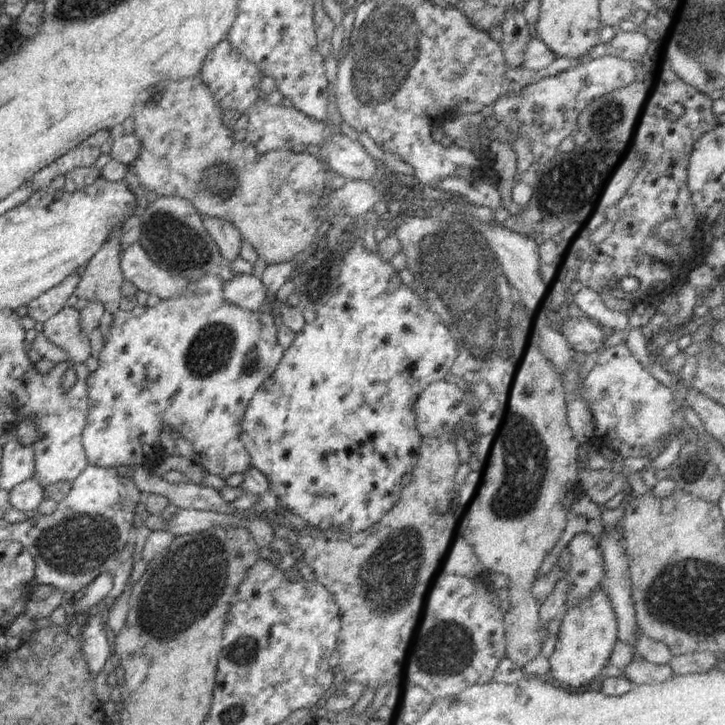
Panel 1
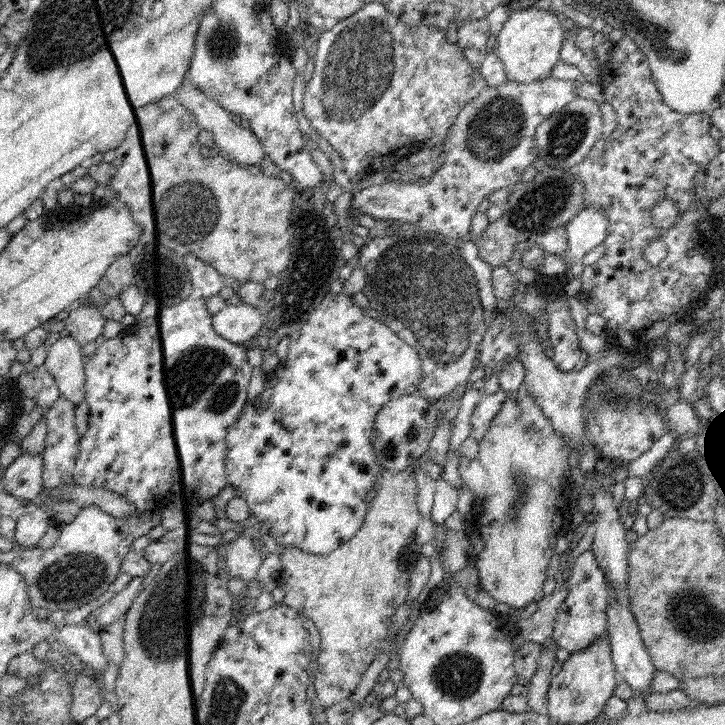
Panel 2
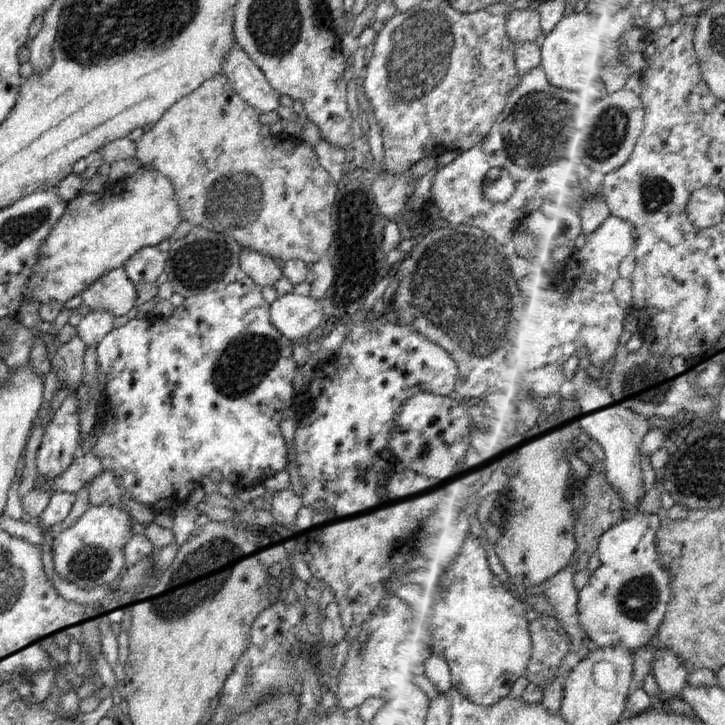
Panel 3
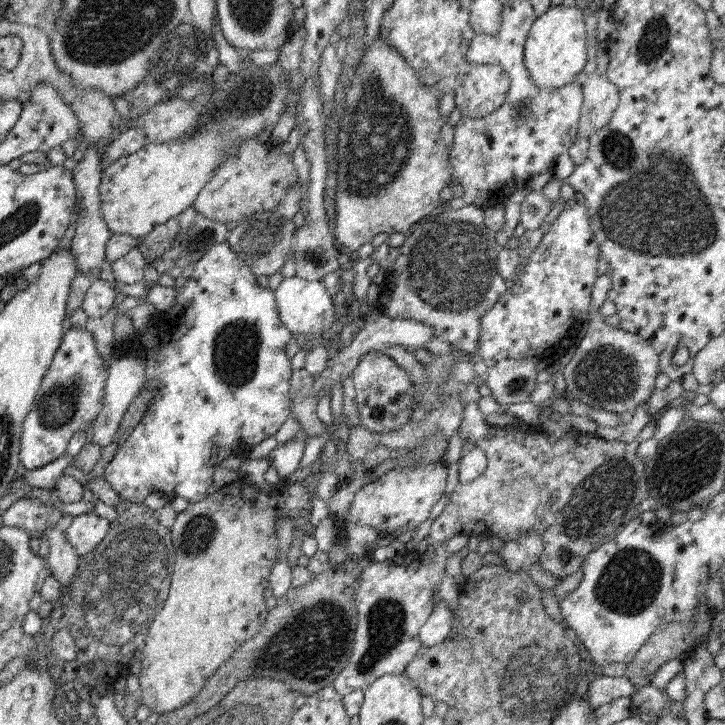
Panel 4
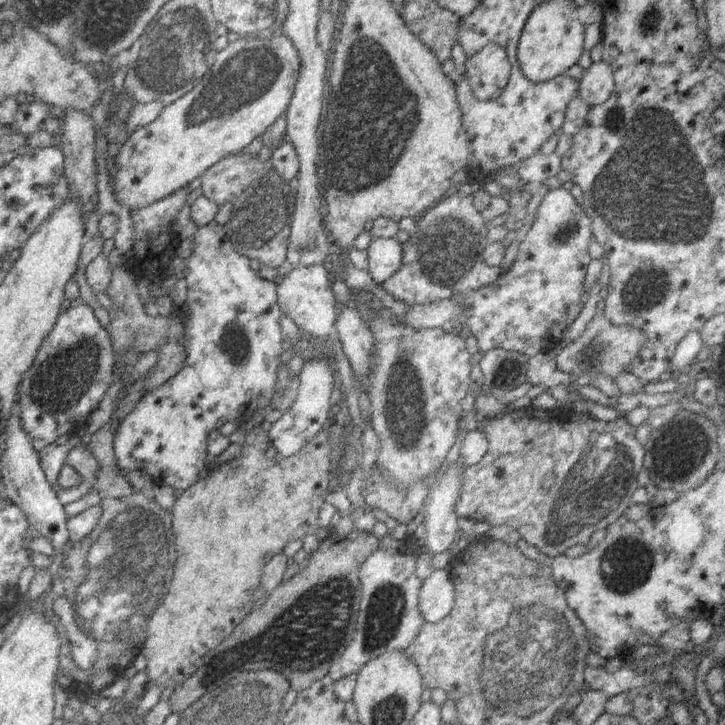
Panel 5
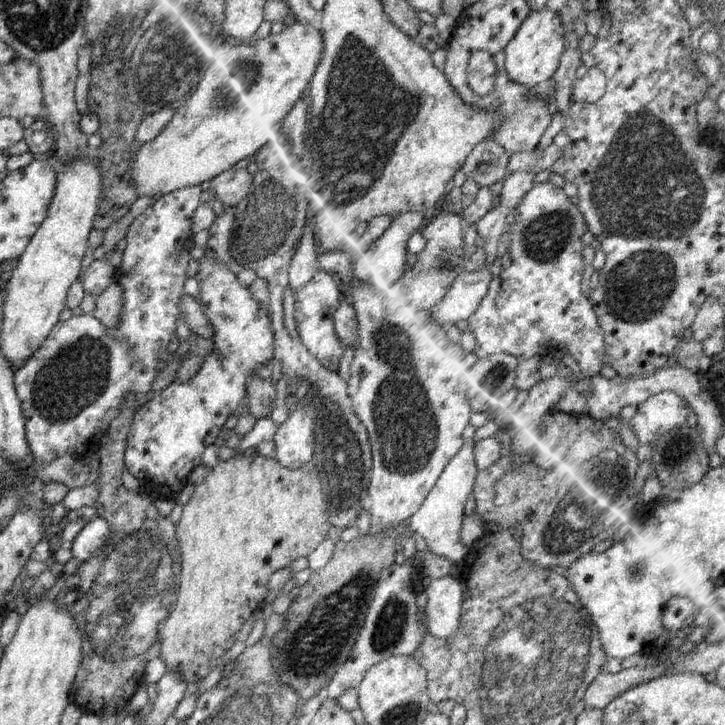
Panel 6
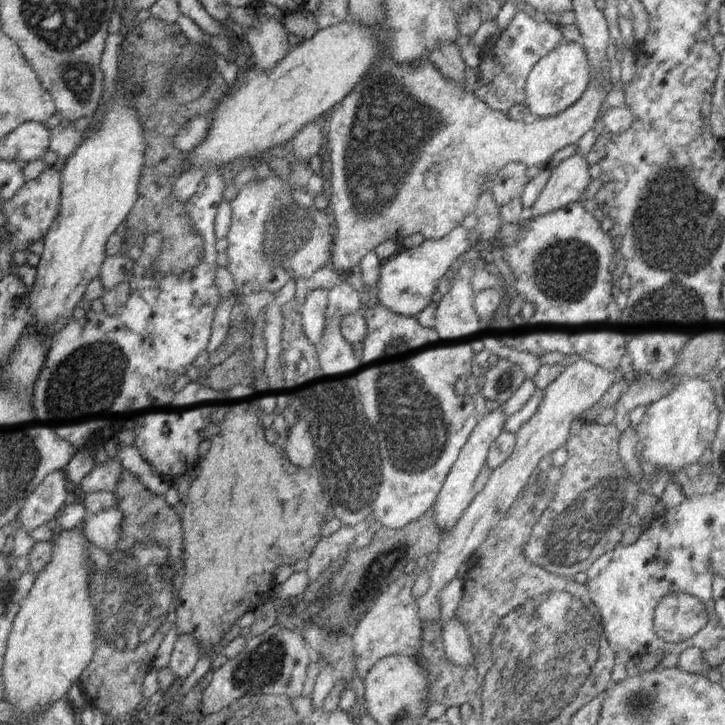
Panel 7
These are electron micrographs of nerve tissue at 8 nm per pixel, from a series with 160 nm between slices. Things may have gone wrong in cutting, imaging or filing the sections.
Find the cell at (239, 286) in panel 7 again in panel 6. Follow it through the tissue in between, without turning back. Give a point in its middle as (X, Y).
(220, 243)

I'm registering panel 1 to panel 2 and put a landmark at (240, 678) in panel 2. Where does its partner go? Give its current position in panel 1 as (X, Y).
(262, 649)

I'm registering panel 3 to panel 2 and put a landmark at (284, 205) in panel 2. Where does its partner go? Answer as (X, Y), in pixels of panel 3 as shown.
(330, 196)

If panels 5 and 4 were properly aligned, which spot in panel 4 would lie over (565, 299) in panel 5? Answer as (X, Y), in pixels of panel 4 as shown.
(573, 316)

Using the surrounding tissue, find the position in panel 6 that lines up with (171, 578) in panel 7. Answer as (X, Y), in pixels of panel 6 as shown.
(168, 586)

